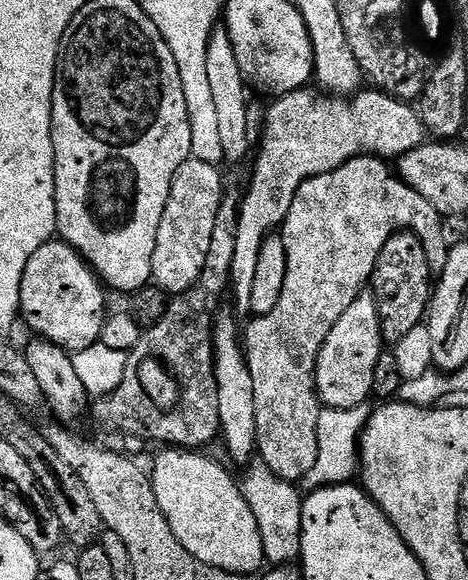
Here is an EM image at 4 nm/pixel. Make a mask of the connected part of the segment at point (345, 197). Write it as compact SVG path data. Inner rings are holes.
M355 157L347 161L342 167L338 167L326 175L318 175L314 179L302 183L302 187L298 187L298 195L294 195L294 203L290 203L290 211L286 215L282 226L282 236L286 247L286 279L283 284L282 295L279 296L278 303L275 304L272 311L268 314L253 316L247 322L247 324L249 323L248 329L246 325L246 330L242 337L248 358L248 366L250 367L250 375L254 379L254 412L256 418L258 418L258 427L256 428L258 457L264 467L272 471L274 475L281 477L284 481L303 482L306 471L310 471L310 467L314 467L314 459L318 459L318 417L322 408L320 396L316 390L318 351L322 351L322 343L326 343L326 335L330 335L330 327L334 327L334 323L338 323L338 319L342 319L343 313L350 308L350 303L354 303L354 299L358 299L358 295L365 292L366 286L371 282L374 267L378 263L378 255L382 251L382 247L386 247L386 239L390 239L395 233L405 231L414 233L426 251L426 259L429 267L432 268L433 274L439 275L442 269L446 267L450 240L448 241L447 235L444 234L445 218L440 216L437 209L430 207L430 203L426 203L426 199L422 199L422 195L418 195L418 191L414 191L414 187L407 185L394 172L393 166L391 169L388 165L391 164L379 157Z

